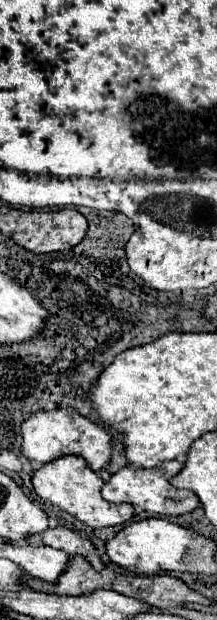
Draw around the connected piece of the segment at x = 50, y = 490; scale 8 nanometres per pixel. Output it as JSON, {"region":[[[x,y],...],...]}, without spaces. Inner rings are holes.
{"region":[[[64,456],[64,458],[58,458],[58,460],[44,464],[40,470],[34,472],[32,486],[42,500],[56,504],[58,508],[76,516],[80,522],[94,526],[94,528],[124,524],[134,516],[134,506],[110,504],[102,498],[100,490],[104,486],[104,480],[94,470],[88,468],[88,464],[86,464],[86,460],[82,460],[82,456]]]}

